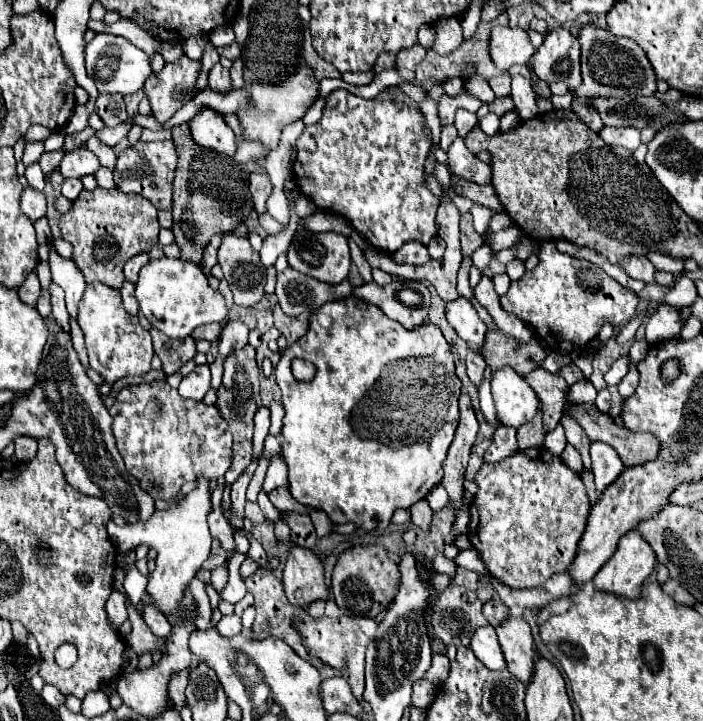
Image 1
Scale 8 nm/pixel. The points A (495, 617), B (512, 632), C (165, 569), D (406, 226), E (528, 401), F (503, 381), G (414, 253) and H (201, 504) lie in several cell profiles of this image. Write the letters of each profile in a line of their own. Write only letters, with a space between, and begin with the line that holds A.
A
B
C H
D
E F
G

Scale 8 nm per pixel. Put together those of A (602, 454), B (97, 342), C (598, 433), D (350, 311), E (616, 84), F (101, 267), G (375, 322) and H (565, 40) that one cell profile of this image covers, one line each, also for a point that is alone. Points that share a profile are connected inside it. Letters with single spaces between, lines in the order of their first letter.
A
B
C
D G
E
F
H

